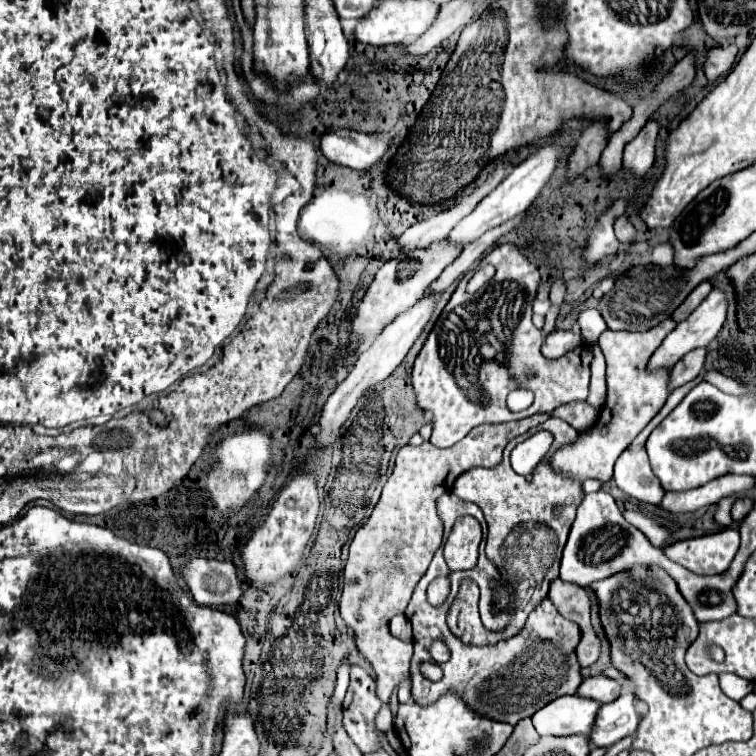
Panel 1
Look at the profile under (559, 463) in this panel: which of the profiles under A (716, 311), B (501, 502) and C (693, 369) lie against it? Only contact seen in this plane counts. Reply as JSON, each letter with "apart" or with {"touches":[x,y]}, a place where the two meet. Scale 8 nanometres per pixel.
{"A":{"touches":[655,350]},"B":{"touches":[560,474]},"C":{"touches":[667,381]}}

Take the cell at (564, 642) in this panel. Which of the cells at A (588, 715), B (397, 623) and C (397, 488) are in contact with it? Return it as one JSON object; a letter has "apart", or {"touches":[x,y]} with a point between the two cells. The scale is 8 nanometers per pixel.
{"A":{"touches":[551,701]},"B":{"touches":[410,625]},"C":{"touches":[435,551]}}

